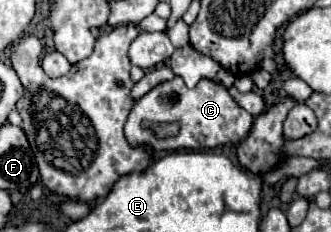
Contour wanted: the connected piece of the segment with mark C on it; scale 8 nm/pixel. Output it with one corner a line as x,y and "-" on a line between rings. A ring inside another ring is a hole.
173,77
171,81
165,81
145,93
135,107
129,113
127,125
125,125
125,137
131,145
149,145
153,149
161,151
175,151
181,147
187,149
203,149
203,147
219,147
227,143
239,143
249,135
249,129
253,125
253,115
241,109
233,97
227,93
223,85
217,81
199,81
195,89
189,89
181,77
-
151,121
157,125
169,125
177,123
179,133
175,137
161,139
151,129
143,129
143,123

